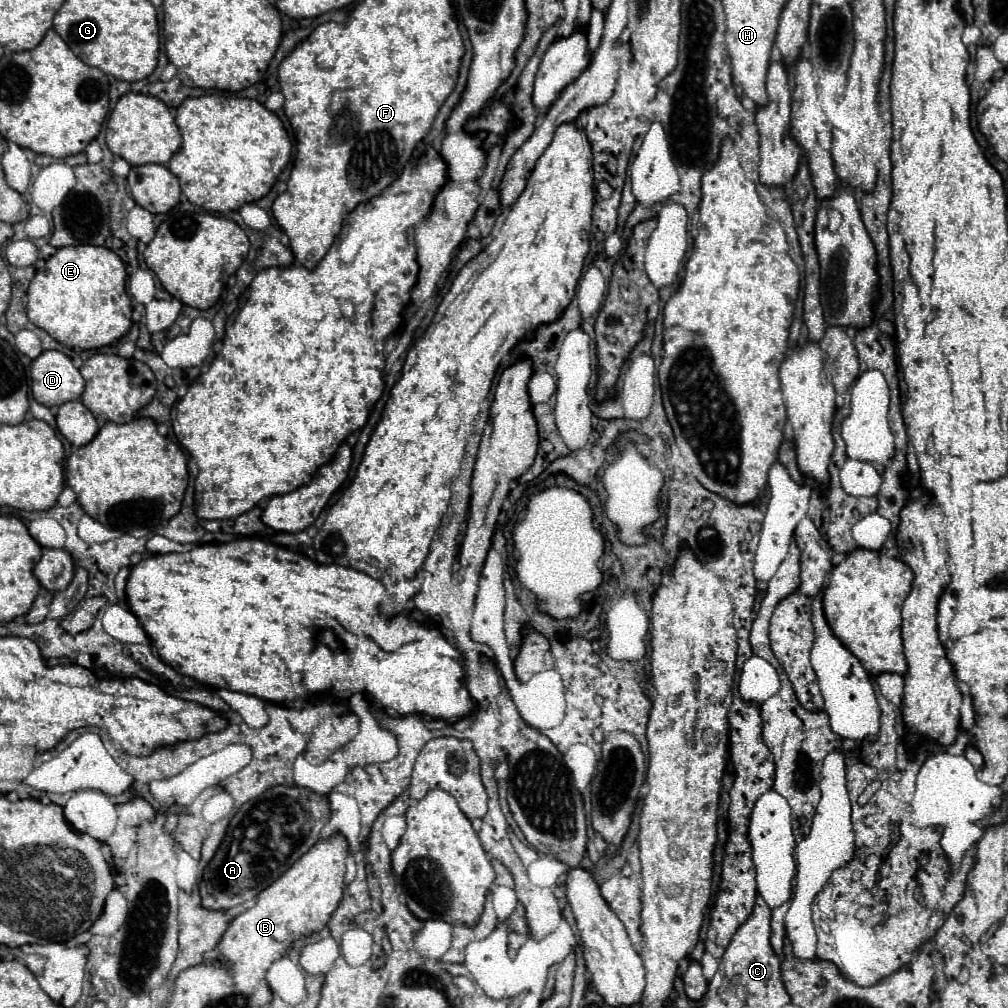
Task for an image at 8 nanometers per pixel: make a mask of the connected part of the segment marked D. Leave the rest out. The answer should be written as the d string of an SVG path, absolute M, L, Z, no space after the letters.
M45 350L33 360L30 373L32 397L47 408L79 400L83 394L85 380L63 352Z

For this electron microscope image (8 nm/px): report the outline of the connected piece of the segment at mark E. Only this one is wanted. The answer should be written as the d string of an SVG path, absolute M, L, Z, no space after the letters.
M91 244L59 248L47 260L45 268L39 270L31 280L27 290L26 314L37 328L43 328L49 336L65 346L79 346L83 350L103 348L123 338L132 326L131 302L125 292L126 278L126 266L113 250Z

